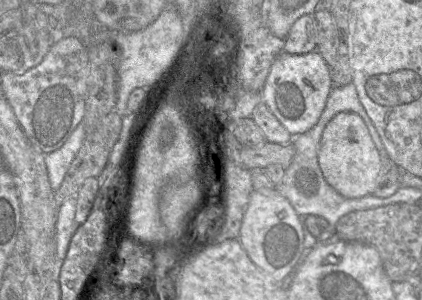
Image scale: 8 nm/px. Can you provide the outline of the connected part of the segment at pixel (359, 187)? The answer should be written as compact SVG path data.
M343 111L326 125L318 148L318 162L326 182L341 196L350 199L372 195L383 164L363 119L354 112Z

